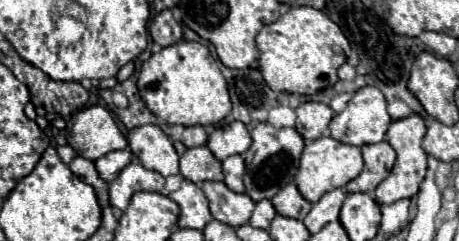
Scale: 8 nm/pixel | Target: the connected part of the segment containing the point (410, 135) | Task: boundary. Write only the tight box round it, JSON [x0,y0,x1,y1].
[374,115,428,205]

